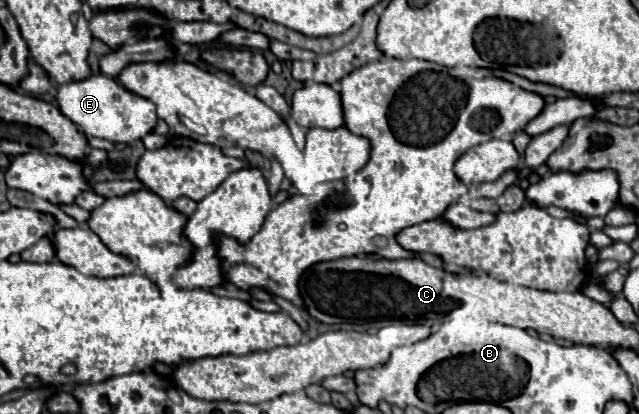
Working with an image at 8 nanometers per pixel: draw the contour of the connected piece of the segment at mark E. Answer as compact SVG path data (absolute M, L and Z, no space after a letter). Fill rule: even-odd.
M90 75L84 81L56 85L56 103L62 115L80 127L78 131L108 139L112 143L130 143L142 139L156 125L156 107L150 99L126 91L114 79L104 75Z

